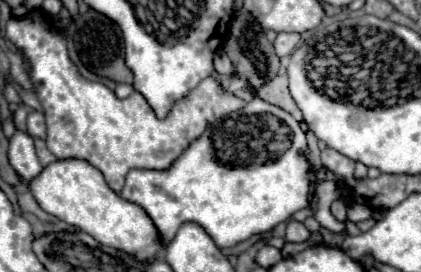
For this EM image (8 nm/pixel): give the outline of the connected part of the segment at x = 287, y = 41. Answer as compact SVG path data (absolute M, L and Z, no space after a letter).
M280 32L274 40L274 48L276 48L276 54L282 58L282 56L290 56L294 52L294 48L298 46L300 42L300 34L292 34L292 32Z

